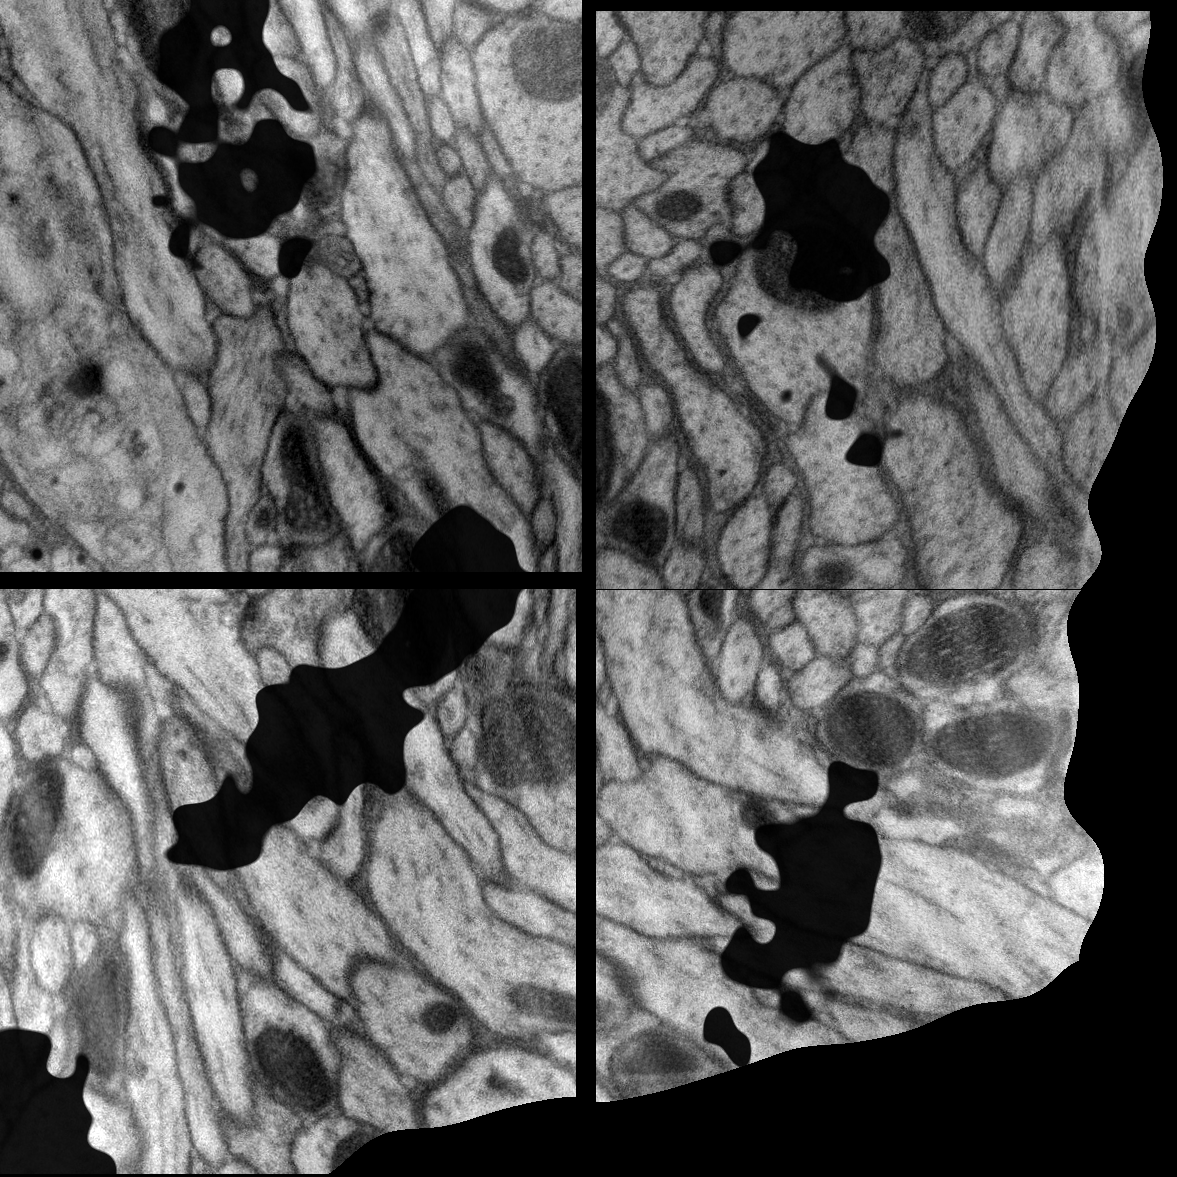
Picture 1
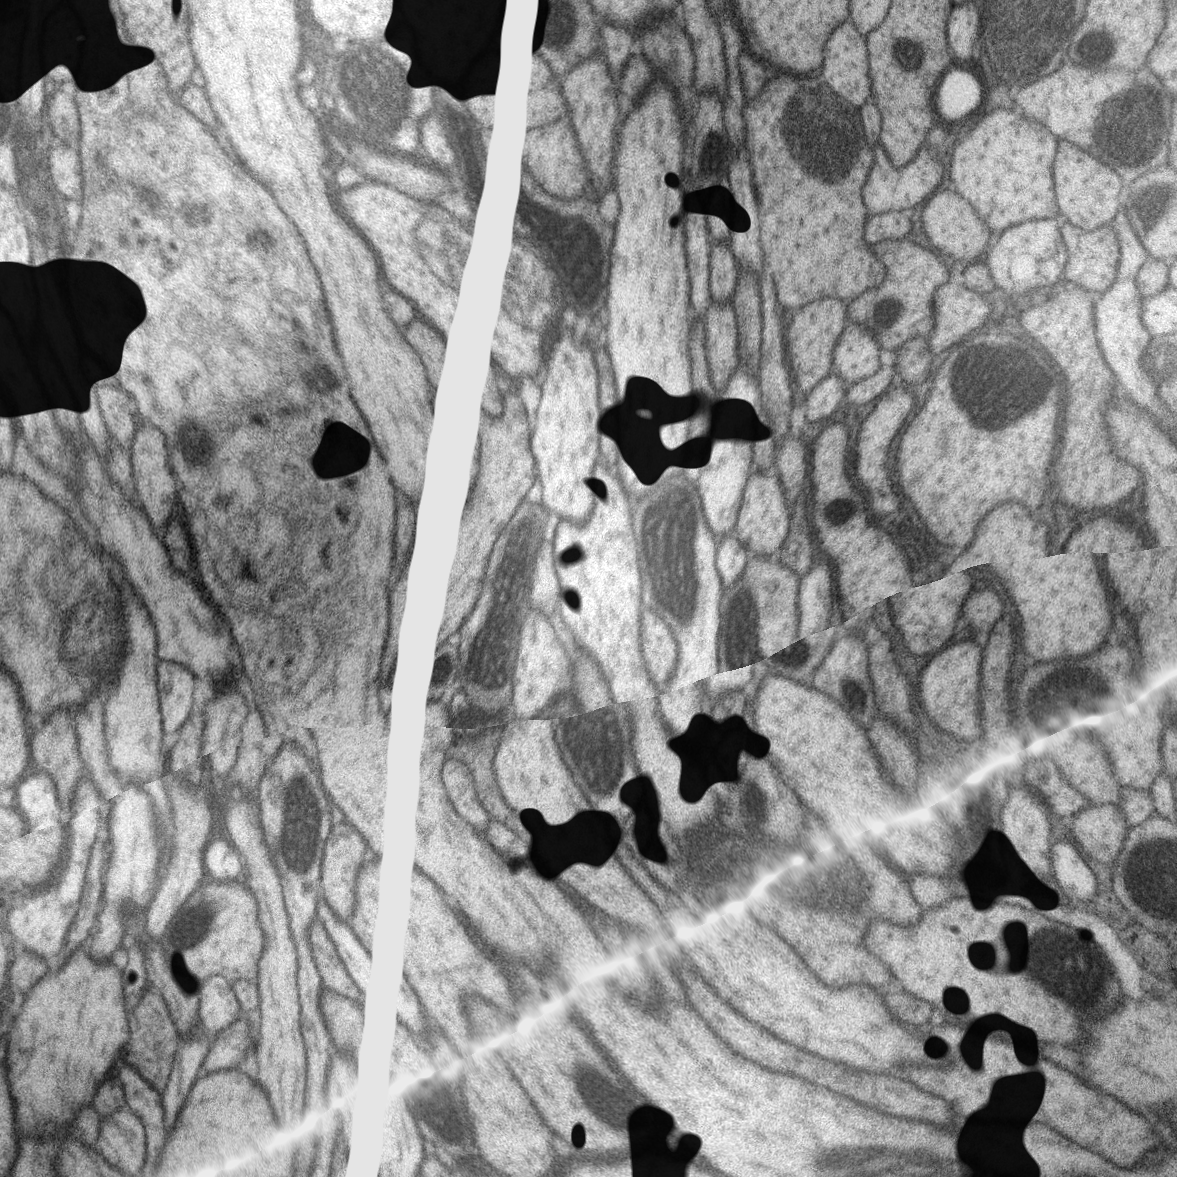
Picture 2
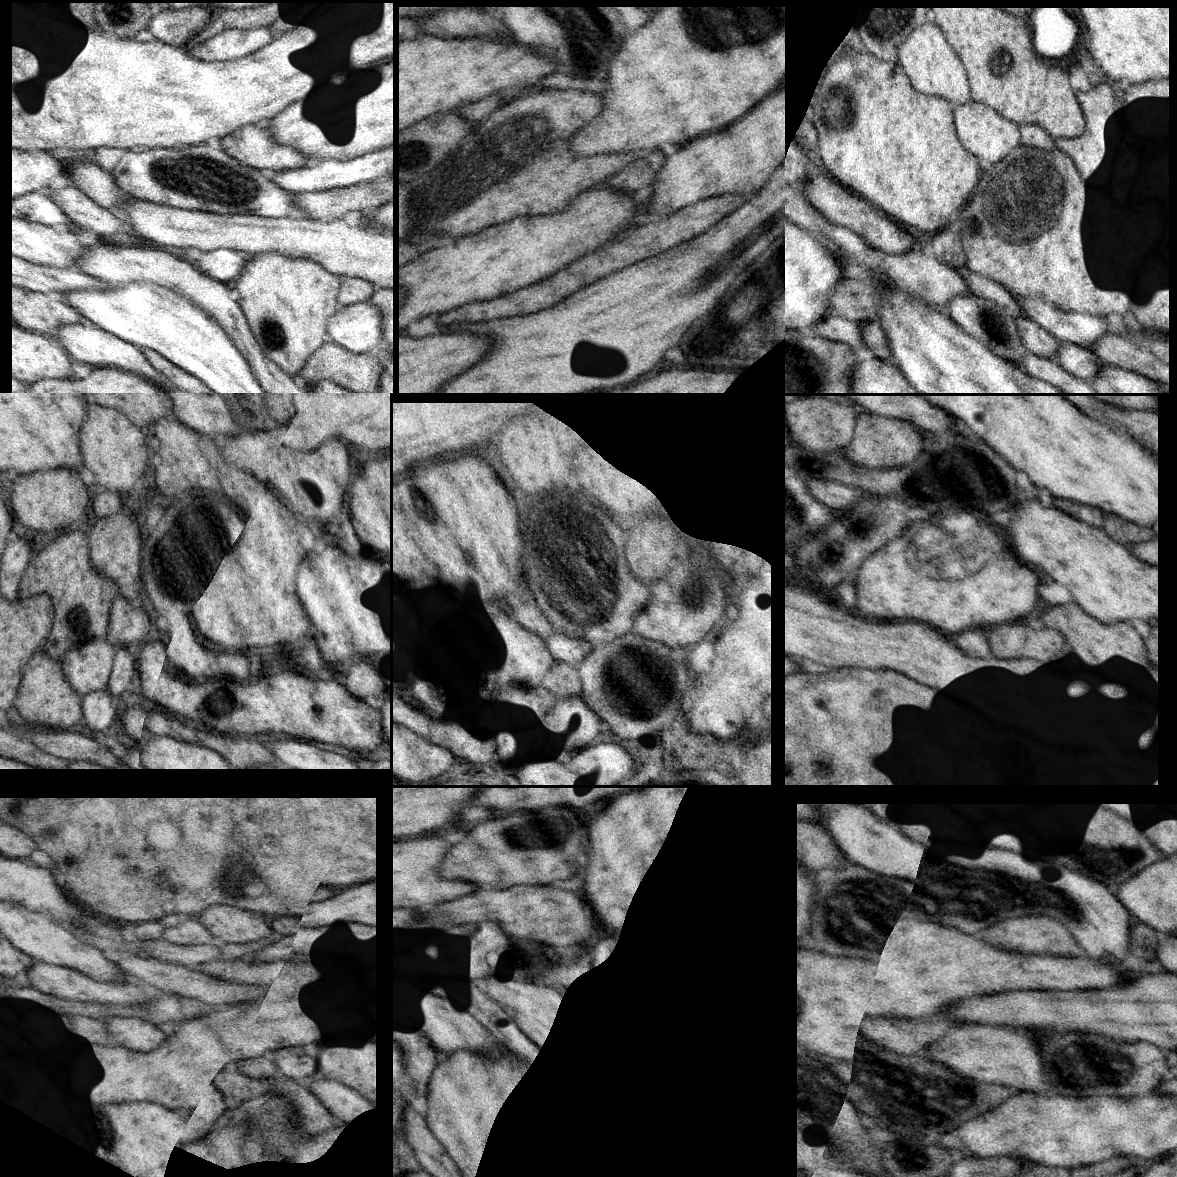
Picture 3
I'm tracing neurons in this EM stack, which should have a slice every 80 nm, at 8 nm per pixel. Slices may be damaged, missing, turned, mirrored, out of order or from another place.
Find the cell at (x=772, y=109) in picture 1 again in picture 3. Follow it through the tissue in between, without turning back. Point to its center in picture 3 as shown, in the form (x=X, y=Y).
(x=45, y=500)

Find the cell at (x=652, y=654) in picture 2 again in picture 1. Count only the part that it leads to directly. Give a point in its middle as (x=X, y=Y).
(x=514, y=468)

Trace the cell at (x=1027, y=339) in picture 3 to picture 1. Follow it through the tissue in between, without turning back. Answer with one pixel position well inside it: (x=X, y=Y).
(x=442, y=125)

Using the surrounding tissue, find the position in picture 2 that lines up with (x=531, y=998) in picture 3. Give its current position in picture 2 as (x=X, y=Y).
(x=402, y=1123)

